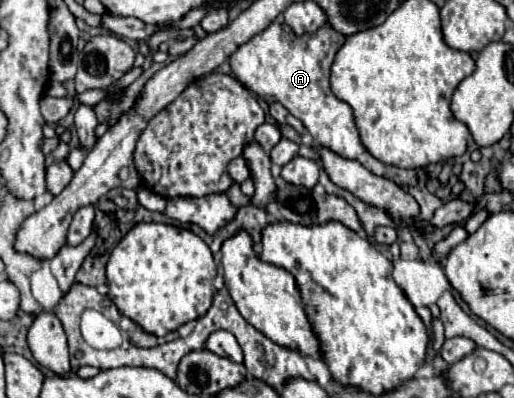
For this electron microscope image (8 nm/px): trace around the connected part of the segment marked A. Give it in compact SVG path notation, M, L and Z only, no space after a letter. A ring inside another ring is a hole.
M273 21L267 29L251 37L245 45L241 45L231 57L231 69L235 77L253 93L257 93L267 103L281 103L291 115L295 115L305 129L311 133L317 145L323 145L345 159L357 159L363 167L379 177L393 179L397 185L417 185L417 171L413 169L395 169L393 165L385 165L375 159L361 143L359 129L353 119L353 109L337 99L329 89L329 69L337 55L339 47L345 43L345 37L337 33L329 23L325 23L312 35L299 37L287 25Z

